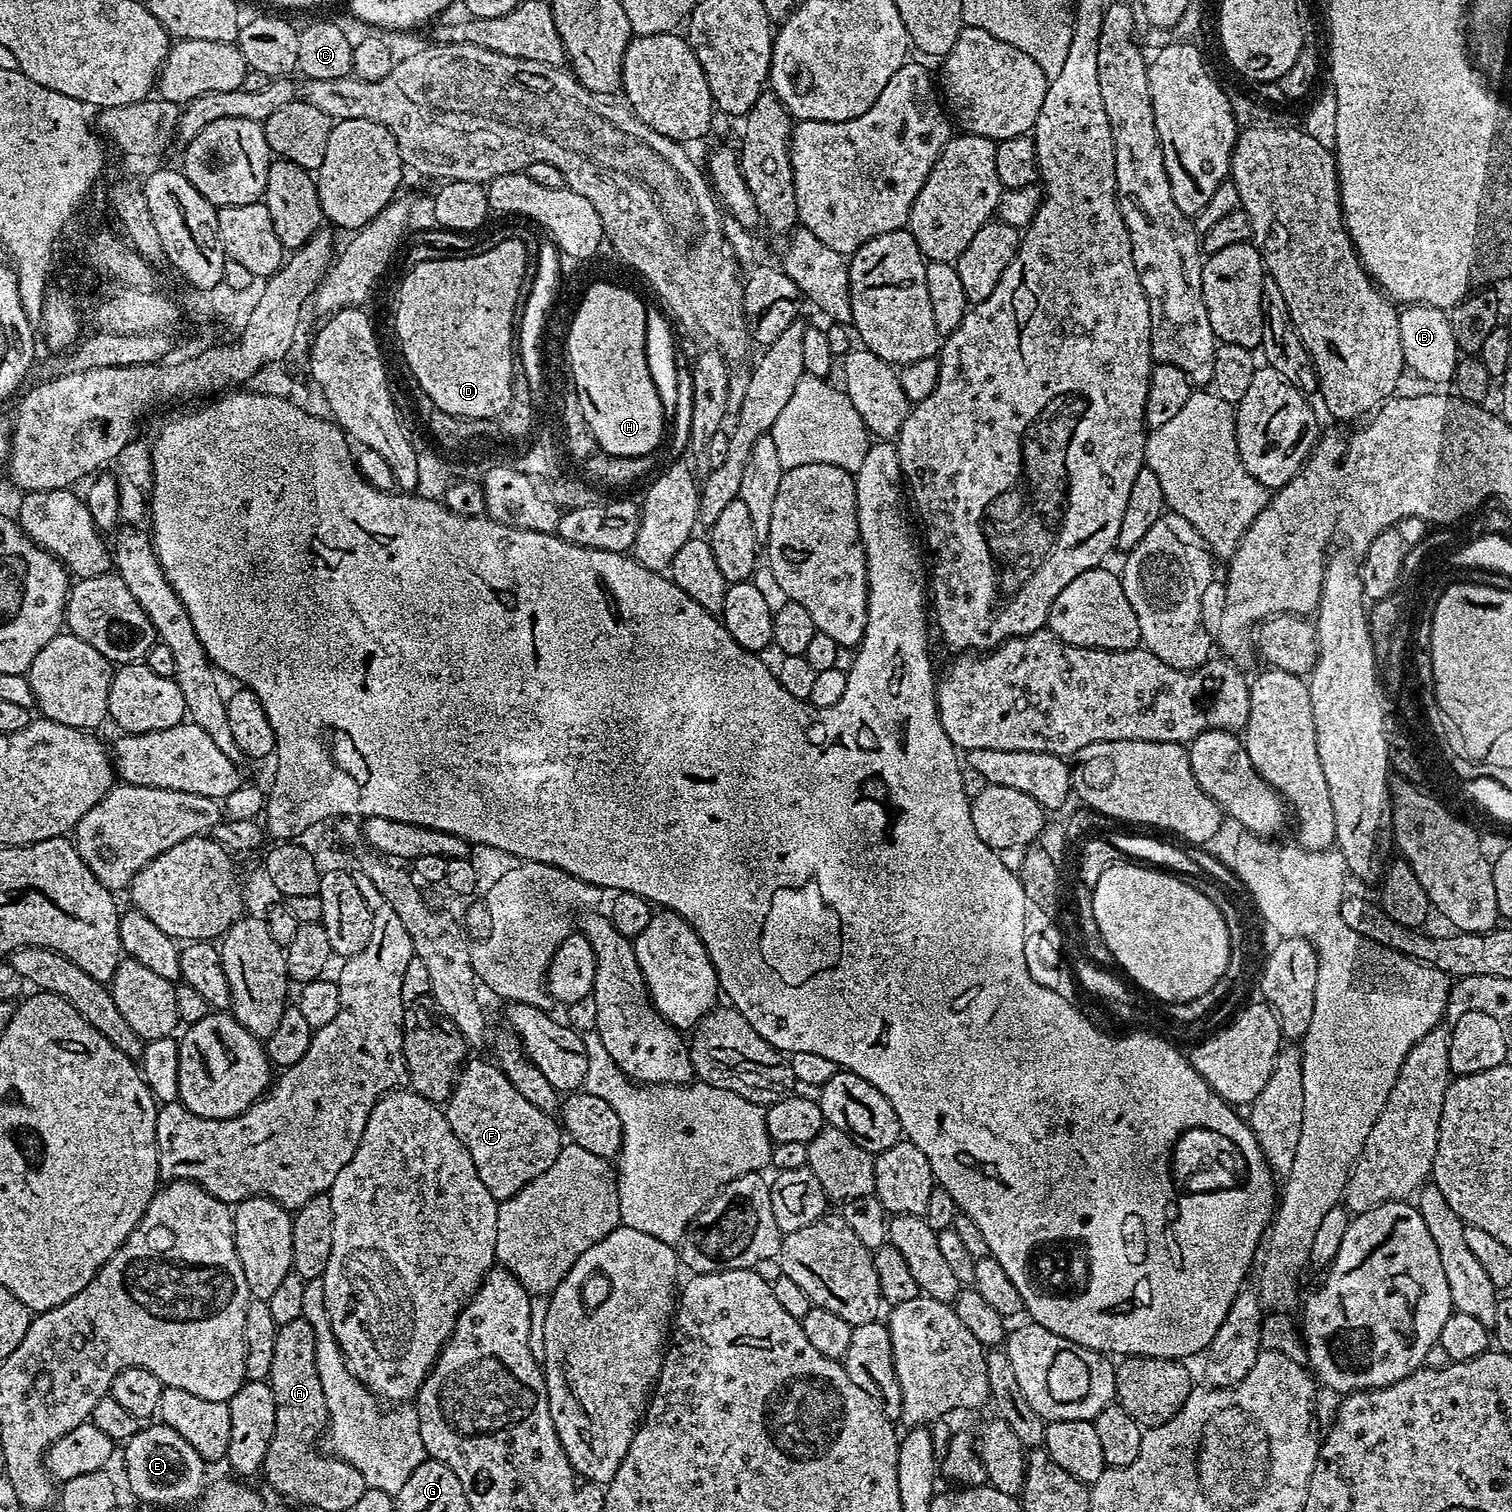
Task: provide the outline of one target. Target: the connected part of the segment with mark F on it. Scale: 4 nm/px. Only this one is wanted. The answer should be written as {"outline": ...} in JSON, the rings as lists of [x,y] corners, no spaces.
{"outline":[[[469,1059],[456,1078],[444,1108],[450,1130],[470,1150],[478,1178],[498,1202],[518,1194],[527,1183],[550,1169],[562,1147],[562,1128],[553,1117],[526,1101],[495,1063]]]}

